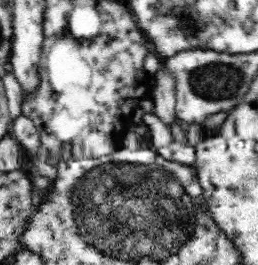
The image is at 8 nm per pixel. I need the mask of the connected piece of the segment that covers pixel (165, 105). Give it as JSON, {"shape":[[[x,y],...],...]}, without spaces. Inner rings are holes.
{"shape":[[[158,69],[153,78],[155,78],[155,80],[151,94],[154,106],[156,106],[154,114],[169,127],[178,122],[178,118],[176,118],[174,79],[172,79],[172,76],[164,69]]]}

